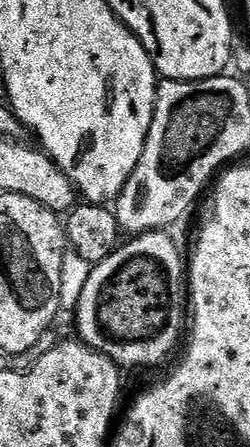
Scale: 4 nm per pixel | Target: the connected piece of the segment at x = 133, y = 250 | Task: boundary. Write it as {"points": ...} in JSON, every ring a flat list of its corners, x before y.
{"points":[[145,232,132,240,129,246,121,245,109,258,95,263,80,296,80,311,76,314,76,322,80,325,79,341,101,350,121,368,129,366,132,370,140,370,143,366,162,365,175,352,180,337,182,342,189,329,190,270,185,255,184,258,180,255,179,248,168,234,171,233,157,233,156,242,152,242,153,235]]}

